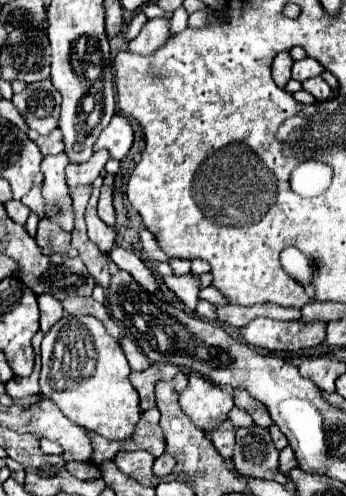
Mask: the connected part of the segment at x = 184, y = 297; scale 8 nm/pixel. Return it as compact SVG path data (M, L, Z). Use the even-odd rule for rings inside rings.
M191 273L189 275L183 275L183 277L165 277L163 283L179 297L181 303L185 303L189 309L195 309L197 301L199 301L199 277L193 277Z

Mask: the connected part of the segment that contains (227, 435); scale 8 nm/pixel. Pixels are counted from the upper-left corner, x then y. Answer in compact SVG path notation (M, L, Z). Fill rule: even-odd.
M213 431L211 433L211 443L215 445L217 453L223 459L229 459L233 453L233 443L235 443L235 431Z

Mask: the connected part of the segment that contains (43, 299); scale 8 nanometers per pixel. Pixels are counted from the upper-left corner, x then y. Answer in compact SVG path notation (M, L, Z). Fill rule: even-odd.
M47 293L39 295L37 301L39 301L39 309L41 309L41 331L47 333L47 329L61 319L63 307L61 307L61 303L55 297L51 297Z

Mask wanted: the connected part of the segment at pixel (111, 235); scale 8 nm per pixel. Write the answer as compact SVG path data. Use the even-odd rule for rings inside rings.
M93 187L87 211L85 211L85 221L87 221L87 229L89 229L89 237L93 243L97 243L97 247L107 253L113 245L115 245L115 229L107 227L99 217L97 217L97 199L99 199L99 189Z

